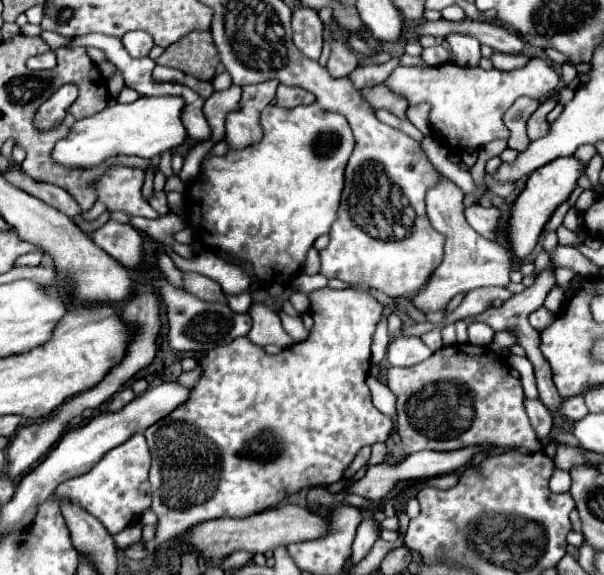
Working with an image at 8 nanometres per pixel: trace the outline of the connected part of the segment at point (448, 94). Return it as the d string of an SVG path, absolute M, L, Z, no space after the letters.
M530 59L522 69L500 71L500 69L460 69L456 65L444 63L438 67L396 67L384 85L402 95L410 107L428 103L430 105L430 127L438 139L442 139L452 151L480 149L494 139L508 139L508 129L502 123L504 111L518 97L526 95L540 99L554 91L560 83L554 67L544 59Z

